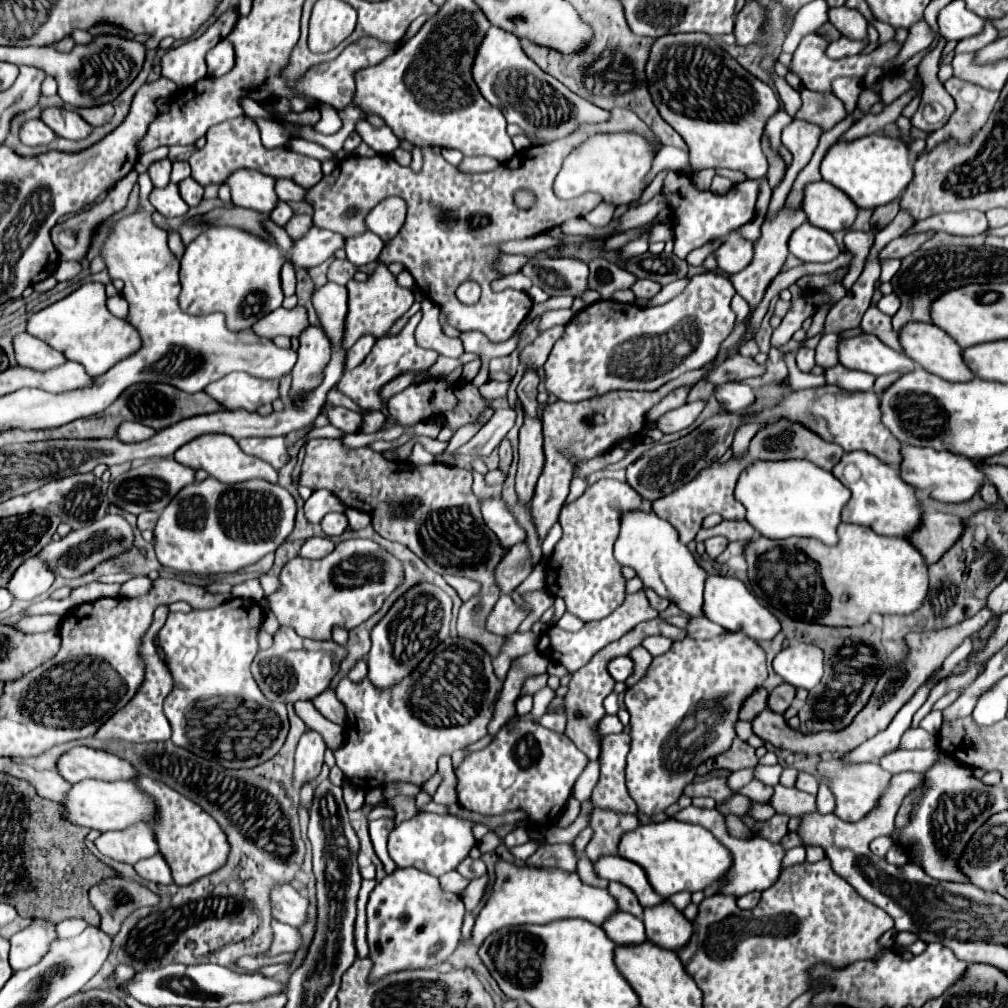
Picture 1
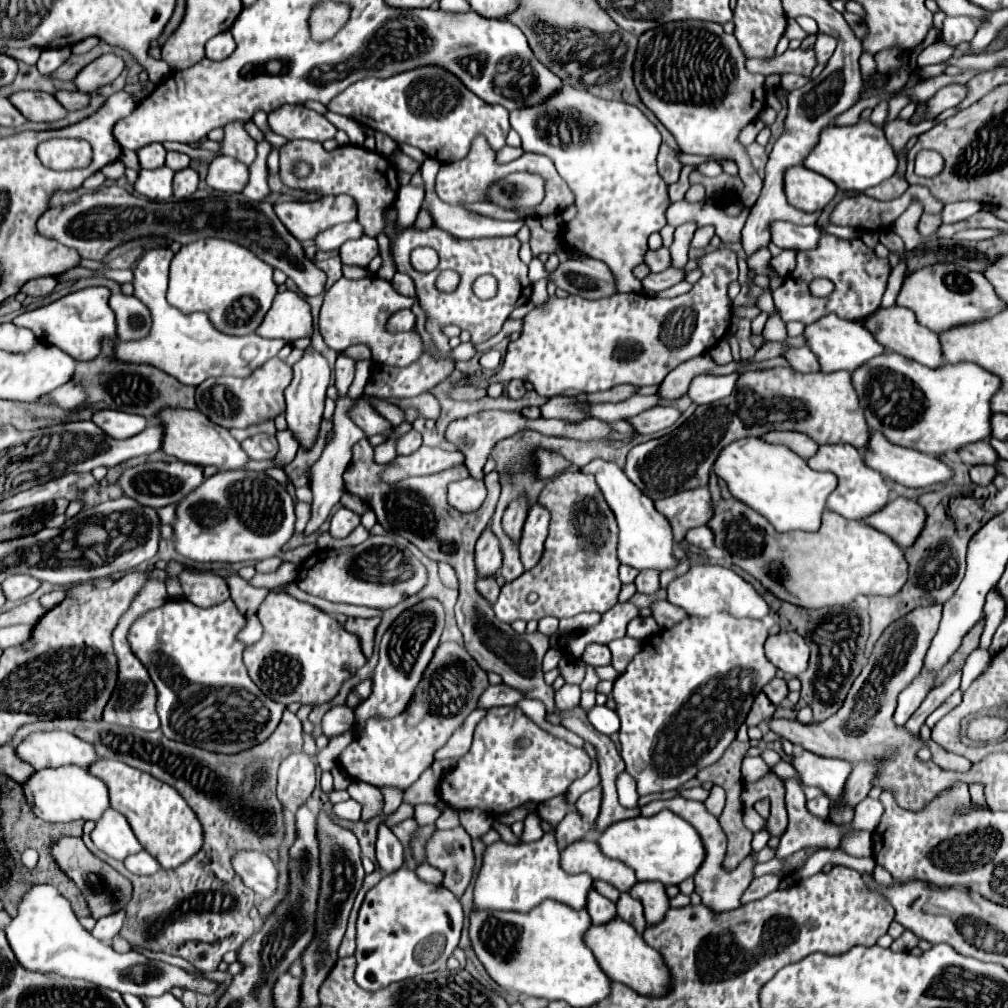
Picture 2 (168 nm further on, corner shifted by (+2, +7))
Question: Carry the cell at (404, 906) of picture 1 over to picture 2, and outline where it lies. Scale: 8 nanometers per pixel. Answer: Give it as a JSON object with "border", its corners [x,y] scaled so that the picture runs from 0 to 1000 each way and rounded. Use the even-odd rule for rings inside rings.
{"border":[[[399,858],[391,866],[381,868],[377,876],[363,886],[355,906],[355,914],[353,914],[355,926],[353,926],[353,945],[351,945],[355,951],[355,959],[351,967],[353,975],[363,983],[375,983],[391,973],[440,961],[442,951],[448,947],[448,943],[456,934],[458,916],[460,916],[458,898],[454,890],[450,890],[450,886],[446,886],[440,878],[429,878],[419,874],[413,868],[413,864],[405,862],[403,858]]]}

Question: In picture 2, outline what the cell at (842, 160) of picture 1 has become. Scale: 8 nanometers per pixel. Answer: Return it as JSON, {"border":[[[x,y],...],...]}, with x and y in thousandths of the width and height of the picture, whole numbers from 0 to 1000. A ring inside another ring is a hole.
{"border":[[[851,120],[849,124],[841,124],[841,126],[823,124],[821,128],[817,128],[812,144],[800,156],[798,164],[827,180],[827,184],[835,189],[857,191],[859,188],[883,178],[889,172],[891,160],[875,126],[863,120]]]}

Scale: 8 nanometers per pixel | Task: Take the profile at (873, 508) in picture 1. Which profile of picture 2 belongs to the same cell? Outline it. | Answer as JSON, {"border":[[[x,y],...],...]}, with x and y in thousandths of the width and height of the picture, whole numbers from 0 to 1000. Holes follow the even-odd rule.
{"border":[[[815,441],[812,449],[802,455],[802,461],[806,465],[823,467],[831,473],[831,483],[821,493],[821,505],[839,515],[857,517],[859,513],[875,507],[885,497],[881,477],[875,473],[875,469],[863,465],[857,457],[857,449],[845,441]]]}

